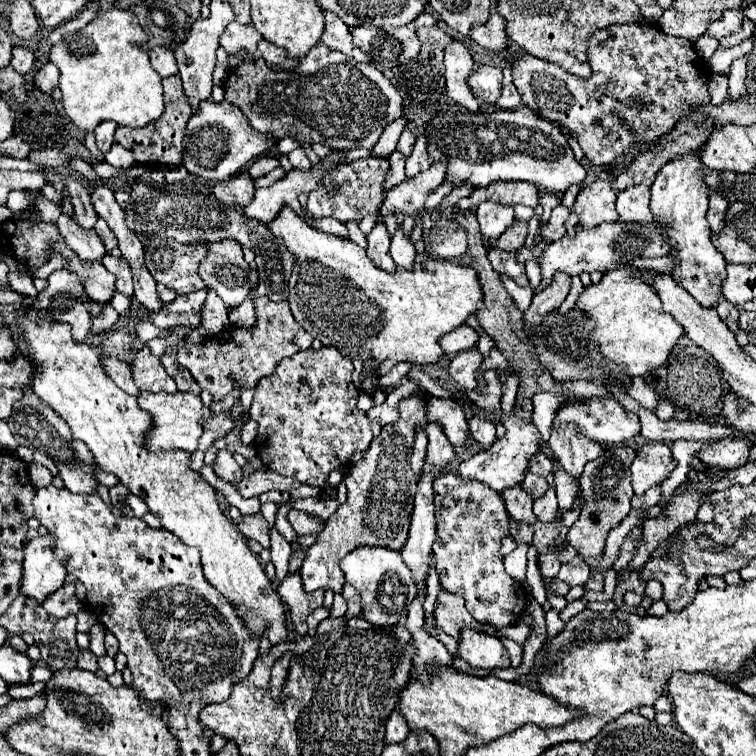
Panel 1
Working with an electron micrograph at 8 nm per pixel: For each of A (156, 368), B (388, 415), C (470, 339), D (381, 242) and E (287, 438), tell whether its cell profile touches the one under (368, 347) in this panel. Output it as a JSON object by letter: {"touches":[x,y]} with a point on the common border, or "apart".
{"A":"apart","B":"apart","C":{"touches":[447,334]},"D":{"touches":[378,265]},"E":{"touches":[339,351]}}

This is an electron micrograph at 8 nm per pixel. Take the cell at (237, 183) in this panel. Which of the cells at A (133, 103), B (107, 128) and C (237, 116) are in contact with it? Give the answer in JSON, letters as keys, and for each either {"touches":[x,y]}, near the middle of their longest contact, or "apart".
{"A":"apart","B":"apart","C":{"touches":[227,179]}}

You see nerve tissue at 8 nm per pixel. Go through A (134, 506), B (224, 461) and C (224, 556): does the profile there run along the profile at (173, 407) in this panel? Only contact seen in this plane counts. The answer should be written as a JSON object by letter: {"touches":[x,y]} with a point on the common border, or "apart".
{"A":"apart","B":"apart","C":{"touches":[153,430]}}

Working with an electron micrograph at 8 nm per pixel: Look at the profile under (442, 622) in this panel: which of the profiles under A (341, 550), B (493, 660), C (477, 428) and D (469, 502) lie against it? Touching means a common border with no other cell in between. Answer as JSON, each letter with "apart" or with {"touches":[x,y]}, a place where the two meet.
{"A":"apart","B":{"touches":[466,627]},"C":"apart","D":{"touches":[464,604]}}

